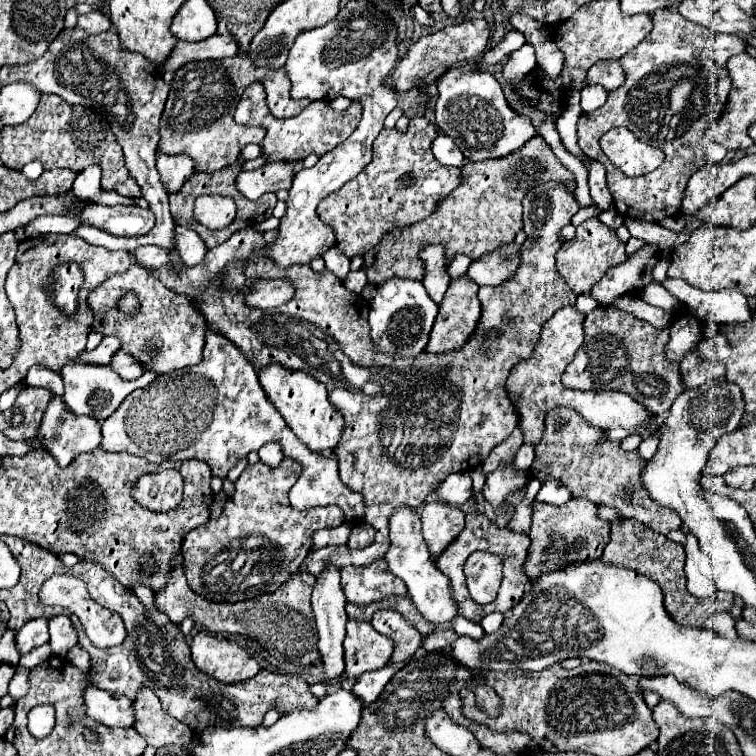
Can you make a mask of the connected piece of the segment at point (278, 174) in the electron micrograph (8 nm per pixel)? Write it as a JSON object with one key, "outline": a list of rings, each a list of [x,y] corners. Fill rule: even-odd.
{"outline":[[[295,162],[291,164],[265,164],[257,170],[241,172],[237,176],[237,190],[249,198],[249,200],[259,200],[265,192],[277,192],[281,188],[289,190],[293,176],[295,176]]]}

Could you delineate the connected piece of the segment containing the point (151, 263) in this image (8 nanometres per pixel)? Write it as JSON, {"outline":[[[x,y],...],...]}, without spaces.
{"outline":[[[139,246],[135,250],[135,262],[145,268],[167,266],[167,248],[163,246]]]}

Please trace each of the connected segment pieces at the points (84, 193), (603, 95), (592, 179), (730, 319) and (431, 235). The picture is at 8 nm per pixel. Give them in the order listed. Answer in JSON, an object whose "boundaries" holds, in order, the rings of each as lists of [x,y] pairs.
{"boundaries":[[[[87,166],[87,170],[79,172],[73,184],[73,192],[81,200],[95,200],[99,204],[125,204],[125,206],[141,206],[147,208],[147,200],[143,198],[125,198],[117,192],[101,190],[101,170],[97,166]]],[[[589,84],[581,92],[581,110],[589,112],[603,106],[607,100],[607,90],[599,88],[599,84]]],[[[587,159],[588,184],[593,203],[604,211],[613,207],[613,198],[606,185],[605,167],[595,160]]],[[[667,278],[663,286],[681,302],[691,308],[691,312],[711,318],[713,322],[721,324],[733,324],[733,322],[747,322],[751,320],[751,308],[749,300],[743,296],[743,292],[737,292],[735,288],[715,290],[715,292],[701,292],[693,286],[689,286],[683,280]]],[[[533,136],[519,152],[505,158],[485,160],[485,162],[467,162],[463,166],[463,182],[455,188],[437,210],[427,218],[411,226],[397,228],[387,234],[379,246],[365,254],[365,268],[369,284],[383,284],[391,276],[423,280],[423,264],[419,262],[419,248],[425,244],[443,244],[447,248],[447,258],[451,260],[457,252],[467,254],[477,260],[485,252],[499,250],[503,244],[511,242],[515,234],[523,228],[521,218],[521,200],[533,184],[547,180],[559,180],[571,190],[575,188],[575,176],[569,172],[545,144],[541,136]]]]}

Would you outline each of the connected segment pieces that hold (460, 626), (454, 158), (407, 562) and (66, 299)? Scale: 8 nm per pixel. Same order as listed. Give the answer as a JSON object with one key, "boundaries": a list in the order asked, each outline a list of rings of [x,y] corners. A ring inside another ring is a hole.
{"boundaries":[[[[459,616],[457,620],[453,620],[451,626],[453,626],[453,630],[455,630],[457,634],[467,634],[467,636],[471,636],[471,638],[481,638],[481,636],[485,634],[485,630],[483,630],[479,624],[475,624],[475,622],[471,622],[471,620],[463,618],[463,616]]],[[[439,134],[433,140],[433,154],[435,154],[437,162],[441,162],[443,166],[461,166],[463,164],[463,154],[459,152],[455,142],[447,134]]],[[[399,508],[393,516],[391,516],[391,546],[389,552],[385,556],[385,562],[389,564],[389,570],[399,576],[405,586],[409,596],[413,598],[415,606],[419,608],[419,612],[435,624],[445,624],[451,622],[455,616],[459,616],[457,604],[451,596],[451,580],[447,580],[447,576],[443,576],[443,572],[439,572],[435,560],[431,560],[431,552],[427,548],[427,542],[423,540],[421,534],[421,524],[419,524],[419,514],[413,508]]],[[[59,264],[53,272],[53,302],[65,316],[73,316],[77,308],[77,292],[83,284],[83,272],[77,264]]]]}

